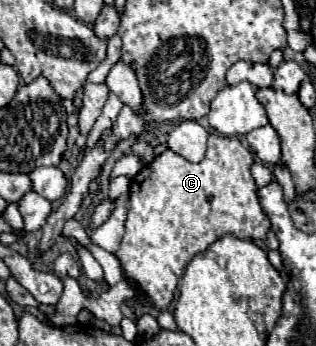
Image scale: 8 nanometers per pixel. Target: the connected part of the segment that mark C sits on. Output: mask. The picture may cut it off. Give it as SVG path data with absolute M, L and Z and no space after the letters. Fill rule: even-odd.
M212 133L208 137L208 151L204 161L190 163L182 155L176 155L174 151L168 149L162 155L158 155L152 163L148 163L132 179L124 237L114 255L120 261L128 283L132 287L136 283L138 285L136 289L146 293L160 311L164 311L172 303L178 279L182 277L188 261L196 253L204 251L210 243L220 239L224 233L234 233L240 239L252 239L252 241L266 239L272 225L258 203L258 187L250 171L252 163L254 155L240 143L238 137L220 137Z

